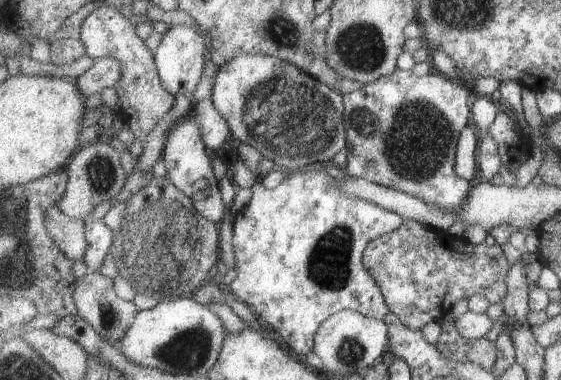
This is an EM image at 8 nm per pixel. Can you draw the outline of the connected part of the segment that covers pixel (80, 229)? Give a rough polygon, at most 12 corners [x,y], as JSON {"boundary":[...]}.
{"boundary":[[57,205],[46,226],[70,260],[83,261],[86,220],[71,219]]}

